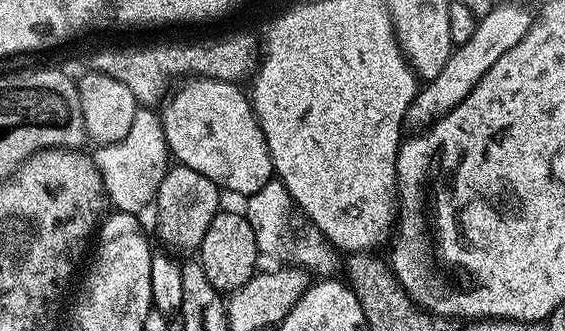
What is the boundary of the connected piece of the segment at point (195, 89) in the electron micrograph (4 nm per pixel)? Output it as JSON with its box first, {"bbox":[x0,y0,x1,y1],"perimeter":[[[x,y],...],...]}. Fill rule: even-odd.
{"bbox":[161,79,273,197],"perimeter":[[[195,79],[183,86],[185,87],[162,108],[164,111],[161,111],[161,133],[174,162],[209,177],[209,181],[213,181],[224,192],[232,191],[242,197],[257,193],[273,178],[273,168],[263,130],[259,127],[259,120],[255,118],[252,100],[243,96],[244,88],[216,79]]]}

